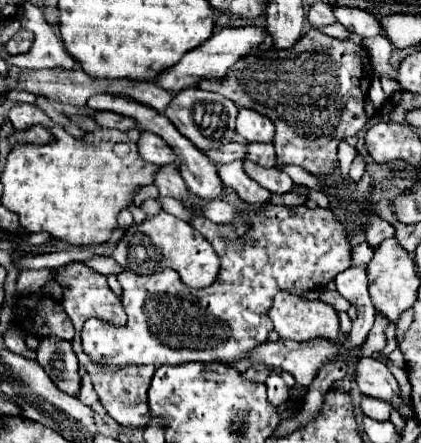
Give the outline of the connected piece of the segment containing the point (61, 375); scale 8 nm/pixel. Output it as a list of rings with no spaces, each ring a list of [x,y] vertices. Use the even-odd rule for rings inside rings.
[[[42,337],[36,349],[36,359],[44,367],[44,371],[54,379],[54,385],[68,393],[78,395],[80,391],[80,373],[78,373],[78,359],[72,351],[72,345],[62,339]]]

